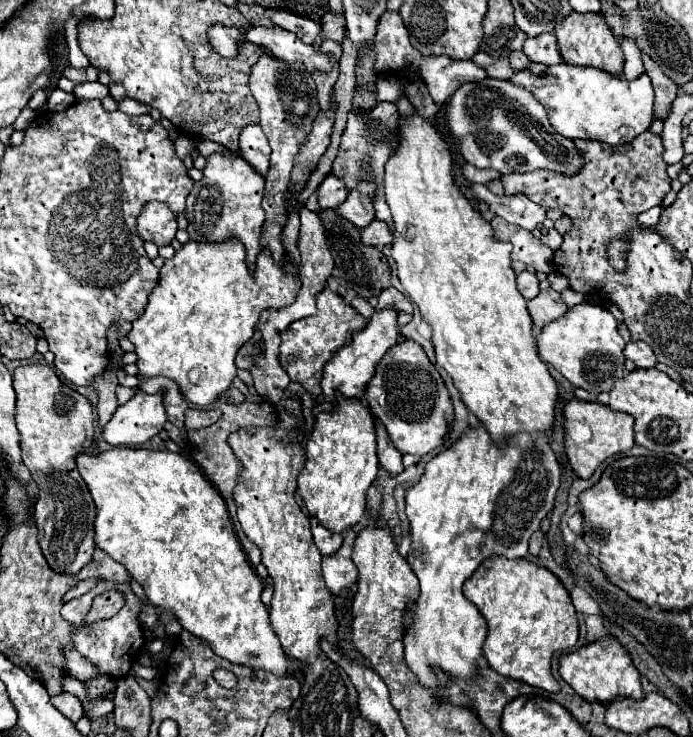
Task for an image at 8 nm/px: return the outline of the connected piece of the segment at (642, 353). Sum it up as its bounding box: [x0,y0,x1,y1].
[623,340,657,368]

